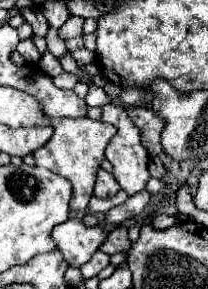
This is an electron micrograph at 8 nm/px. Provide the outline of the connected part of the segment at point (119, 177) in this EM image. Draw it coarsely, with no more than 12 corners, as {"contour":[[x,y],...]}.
{"contour":[[105,104],[103,122],[119,128],[107,146],[113,176],[129,194],[145,190],[149,154],[121,106]]}

